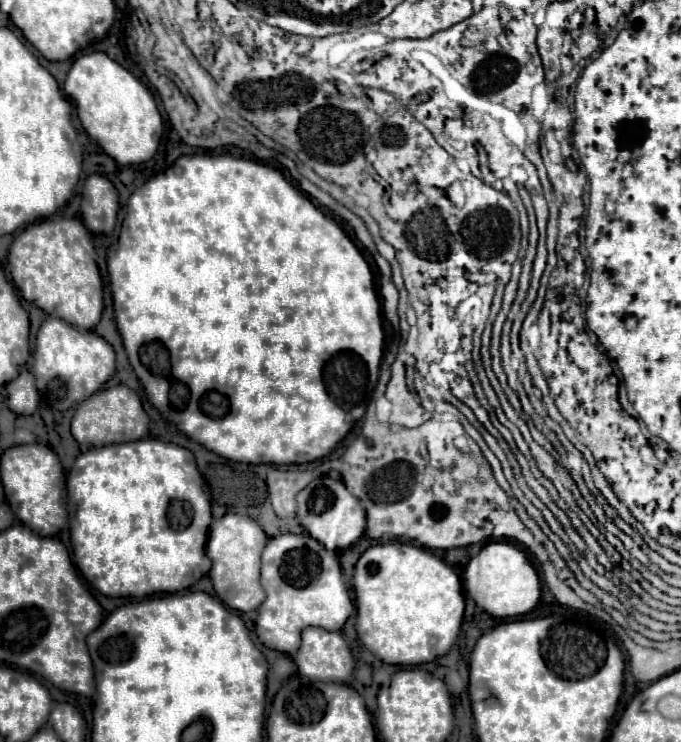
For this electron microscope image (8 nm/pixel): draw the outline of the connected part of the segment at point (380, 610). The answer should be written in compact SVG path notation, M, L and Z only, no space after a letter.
M386 543L368 547L354 571L354 593L356 593L356 631L362 645L372 651L378 659L390 665L420 665L430 663L448 653L454 645L462 615L464 615L464 593L460 585L460 577L441 558L430 551L408 545L408 543Z

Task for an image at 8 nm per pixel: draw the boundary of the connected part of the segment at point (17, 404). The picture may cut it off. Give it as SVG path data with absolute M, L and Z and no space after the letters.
M22 371L14 381L6 385L8 391L8 409L16 415L32 415L36 411L41 397L34 385L34 375Z

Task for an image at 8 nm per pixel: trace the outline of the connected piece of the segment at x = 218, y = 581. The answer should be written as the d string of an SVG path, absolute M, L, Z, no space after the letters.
M226 513L222 519L214 521L210 527L210 539L206 553L212 559L210 579L218 597L236 611L254 611L266 599L266 593L260 585L260 555L266 547L268 537L262 527L248 515Z

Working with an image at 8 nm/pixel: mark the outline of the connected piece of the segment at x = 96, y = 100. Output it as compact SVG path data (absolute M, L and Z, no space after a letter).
M106 53L80 55L64 81L64 93L76 107L78 119L88 135L120 165L144 163L156 153L164 125L152 93L132 73L112 61Z

